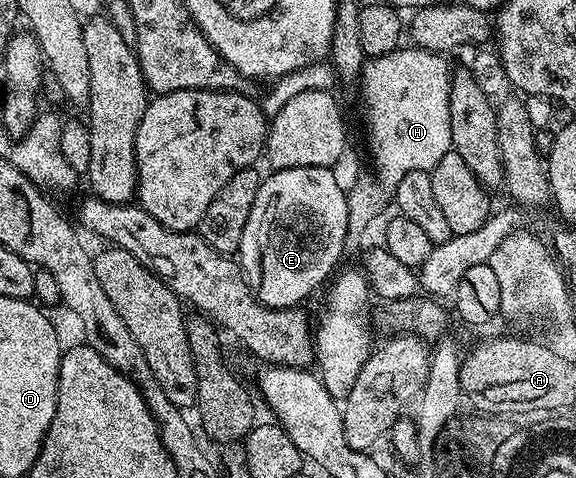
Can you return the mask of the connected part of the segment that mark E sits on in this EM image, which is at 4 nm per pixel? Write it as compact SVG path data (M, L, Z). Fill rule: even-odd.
M291 167L271 173L273 175L265 174L261 178L258 197L254 197L254 209L250 209L250 221L246 221L246 230L242 232L238 262L260 302L267 307L294 307L303 304L303 299L314 294L320 286L323 288L341 266L344 242L350 236L348 196L336 180L337 172L330 167Z

